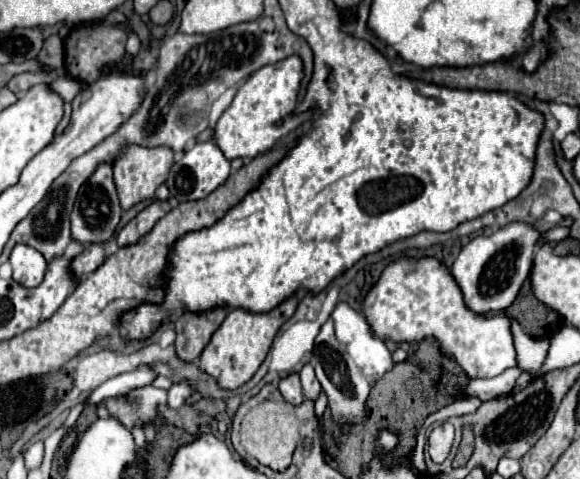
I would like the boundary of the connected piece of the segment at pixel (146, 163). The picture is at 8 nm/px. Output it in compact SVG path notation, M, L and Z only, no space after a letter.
M127 142L121 148L121 154L113 162L113 178L121 200L121 208L129 210L143 200L151 200L155 196L155 190L167 180L167 172L171 164L173 164L173 150L169 150L167 146L145 148L145 146L133 146Z

